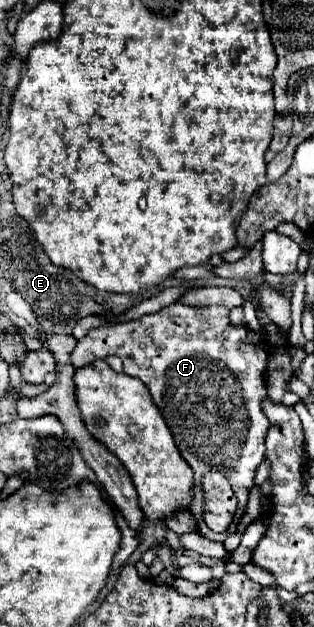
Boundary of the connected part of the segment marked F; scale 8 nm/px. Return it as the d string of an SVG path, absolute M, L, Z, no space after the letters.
M283 278L281 288L261 288L259 284L251 284L251 300L257 300L261 314L257 320L263 329L261 332L247 330L247 326L233 326L229 320L229 310L225 306L187 306L183 302L175 302L171 306L161 308L155 314L147 314L129 322L119 322L111 326L91 328L83 340L77 342L71 360L75 368L87 366L91 360L103 360L107 356L119 356L123 360L123 372L127 376L135 376L143 380L153 396L153 402L161 410L167 426L175 438L175 444L183 456L183 460L193 468L195 478L201 478L207 470L219 470L231 484L233 494L237 498L237 514L229 530L235 530L241 520L249 490L253 488L253 478L257 466L265 458L265 434L269 422L261 410L261 402L267 396L265 390L265 370L269 364L267 324L275 324L283 334L289 334L293 324L291 320L291 290L293 282Z

